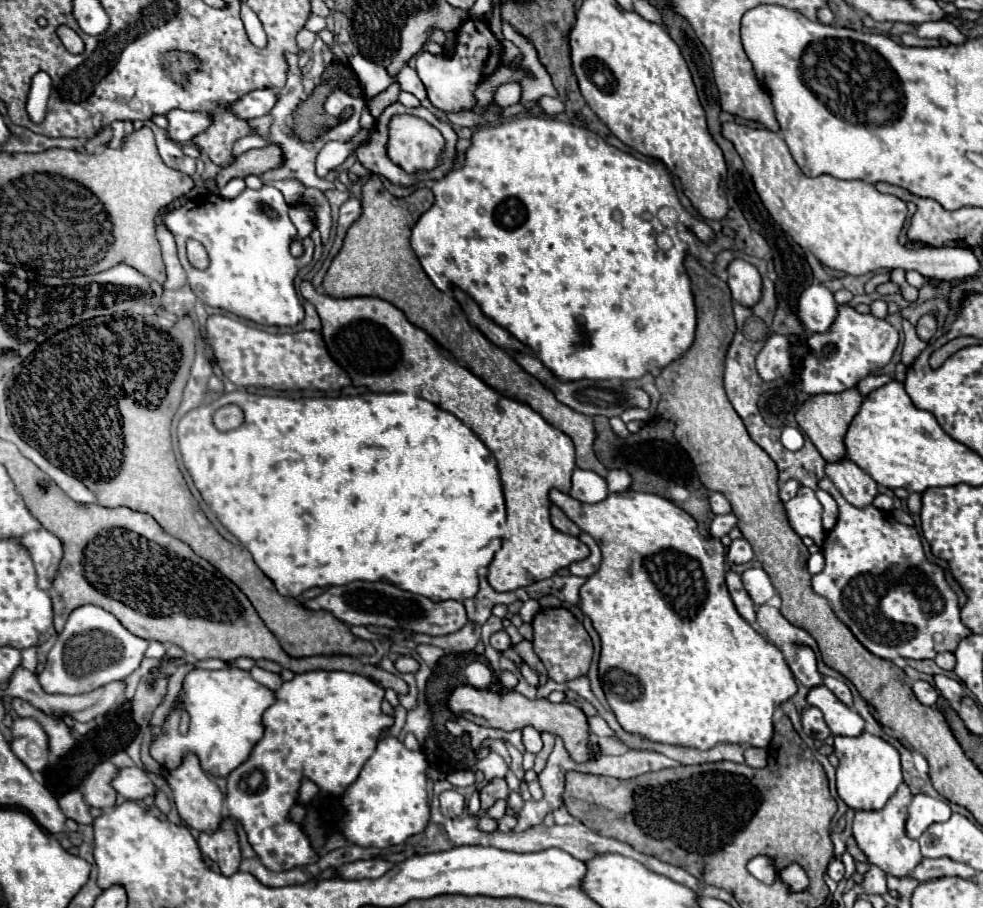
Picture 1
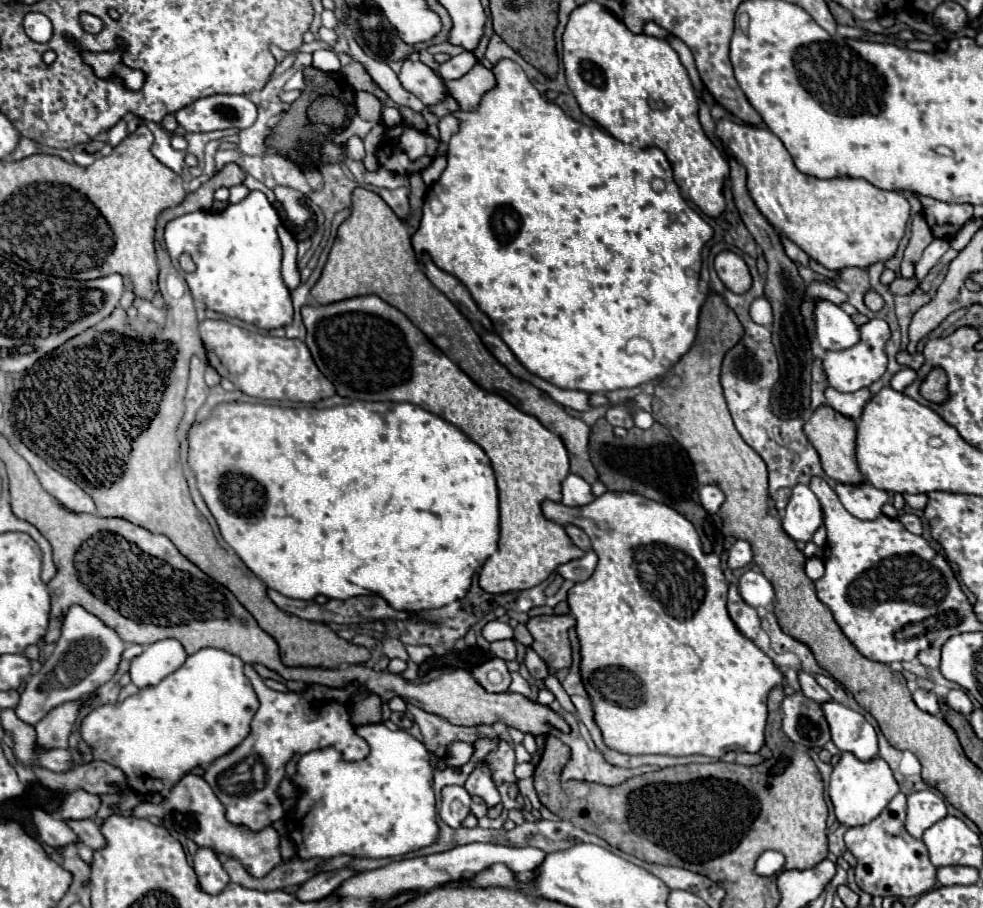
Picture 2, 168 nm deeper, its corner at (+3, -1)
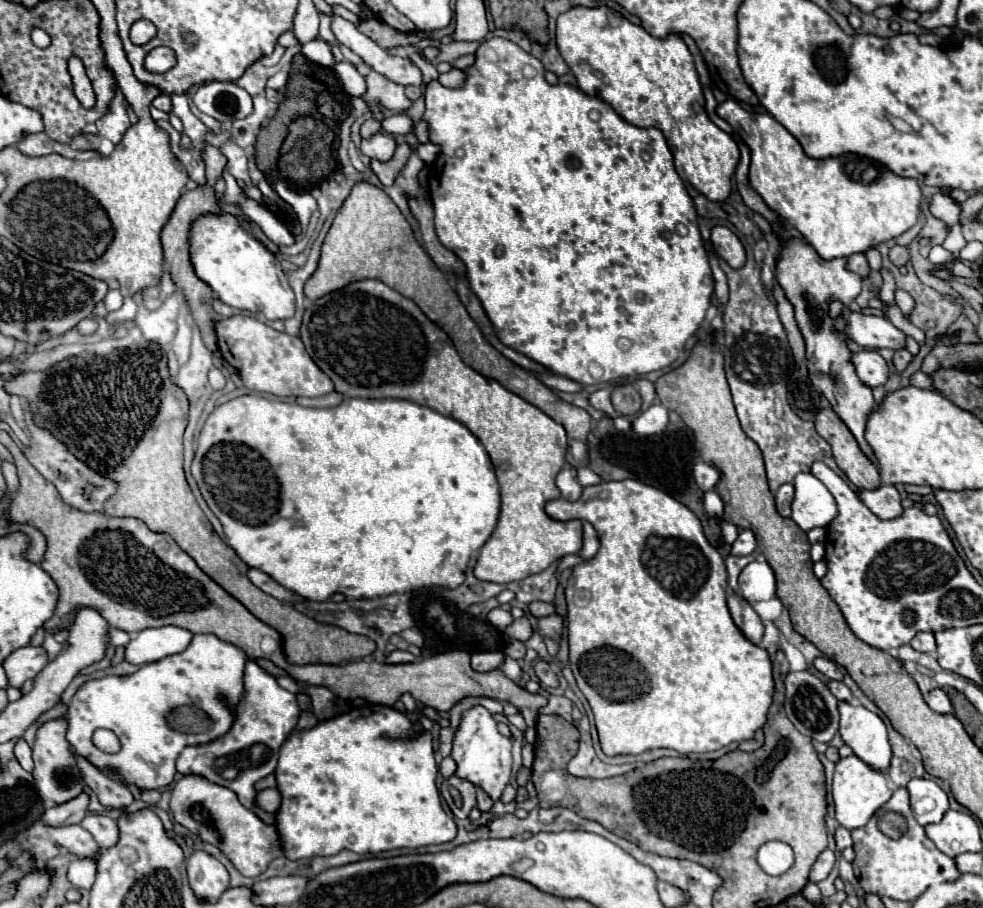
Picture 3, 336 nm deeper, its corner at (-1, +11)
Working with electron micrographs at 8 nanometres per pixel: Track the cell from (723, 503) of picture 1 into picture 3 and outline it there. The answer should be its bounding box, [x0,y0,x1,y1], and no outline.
[694,461,720,491]

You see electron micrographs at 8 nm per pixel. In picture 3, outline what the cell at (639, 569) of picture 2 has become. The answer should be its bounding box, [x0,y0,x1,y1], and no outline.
[546,479,774,755]

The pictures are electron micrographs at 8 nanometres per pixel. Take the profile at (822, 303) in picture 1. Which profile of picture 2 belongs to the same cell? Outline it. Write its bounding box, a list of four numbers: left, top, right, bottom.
[816,301,860,351]

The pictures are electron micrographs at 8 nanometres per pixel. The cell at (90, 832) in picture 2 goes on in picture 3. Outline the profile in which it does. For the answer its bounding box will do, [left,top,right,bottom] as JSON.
[80,813,118,849]

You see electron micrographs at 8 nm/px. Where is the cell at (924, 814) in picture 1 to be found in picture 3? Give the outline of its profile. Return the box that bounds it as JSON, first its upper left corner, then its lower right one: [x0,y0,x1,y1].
[908,779,949,825]

